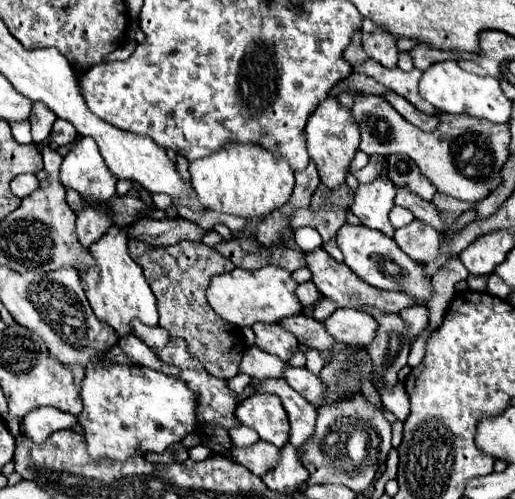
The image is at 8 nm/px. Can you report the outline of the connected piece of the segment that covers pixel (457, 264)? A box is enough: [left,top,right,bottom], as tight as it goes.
[427,257,469,330]

